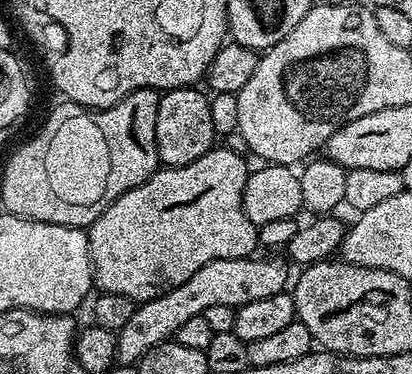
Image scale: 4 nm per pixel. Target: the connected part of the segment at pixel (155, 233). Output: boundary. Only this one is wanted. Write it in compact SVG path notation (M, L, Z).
M216 145L189 165L156 170L141 185L110 203L101 217L86 228L94 286L100 292L121 293L136 301L146 301L177 289L177 285L185 285L209 261L254 256L259 247L259 229L245 217L243 194L249 166L243 157L226 145Z

